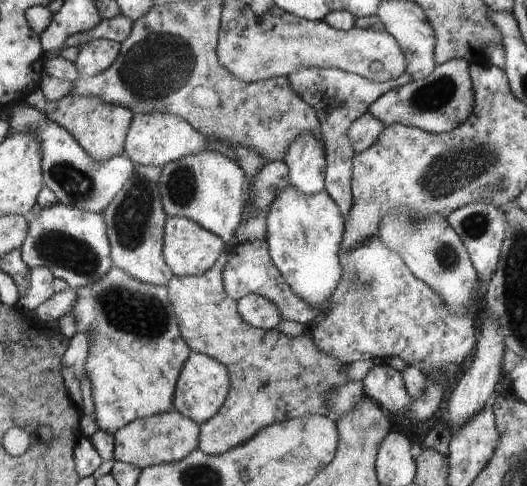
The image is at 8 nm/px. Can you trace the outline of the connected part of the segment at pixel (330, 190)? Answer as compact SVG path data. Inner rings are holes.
M305 67L289 75L288 79L292 83L293 90L314 108L315 114L320 120L320 136L322 137L324 157L327 161L324 172L324 191L332 197L340 212L343 215L348 215L352 208L350 182L352 158L355 155L348 139L348 128L361 115L367 113L371 104L375 103L381 95L384 95L389 89L411 82L411 77L403 72L387 82L374 83L342 69Z

